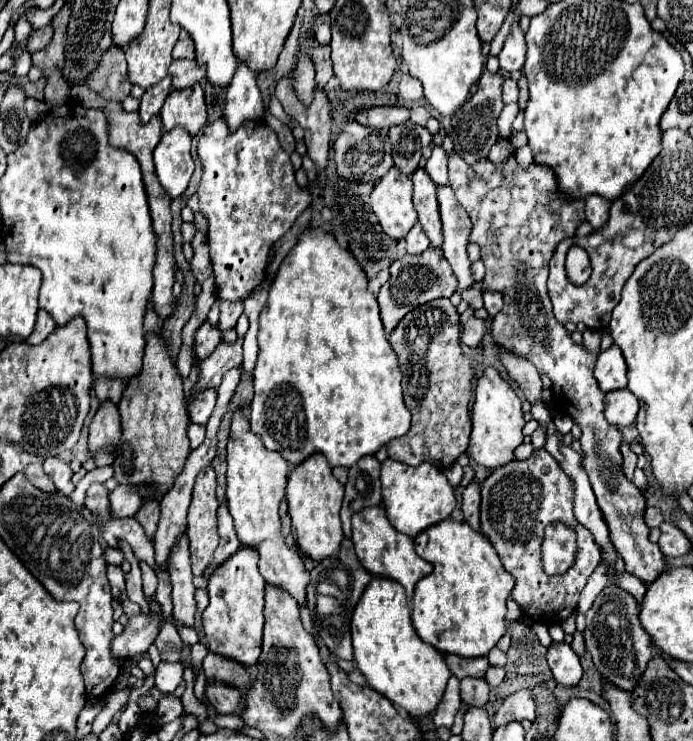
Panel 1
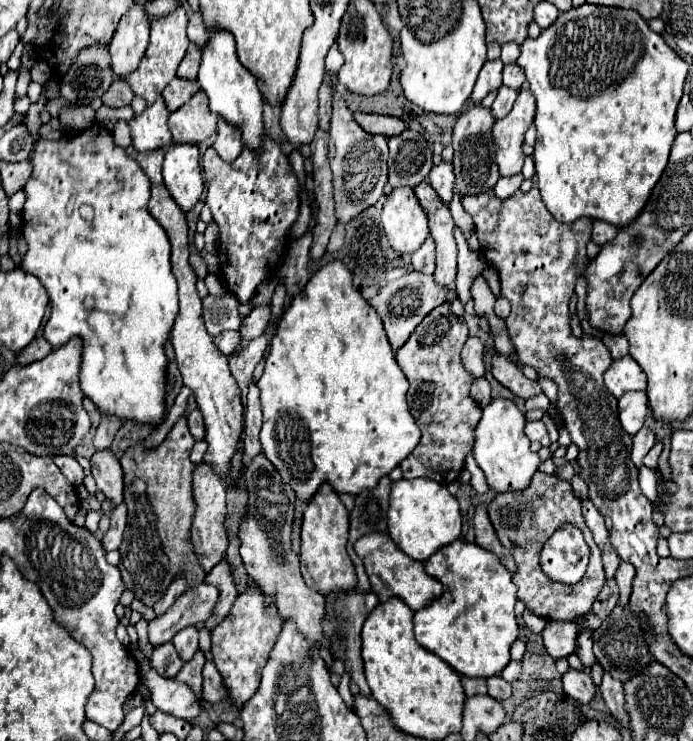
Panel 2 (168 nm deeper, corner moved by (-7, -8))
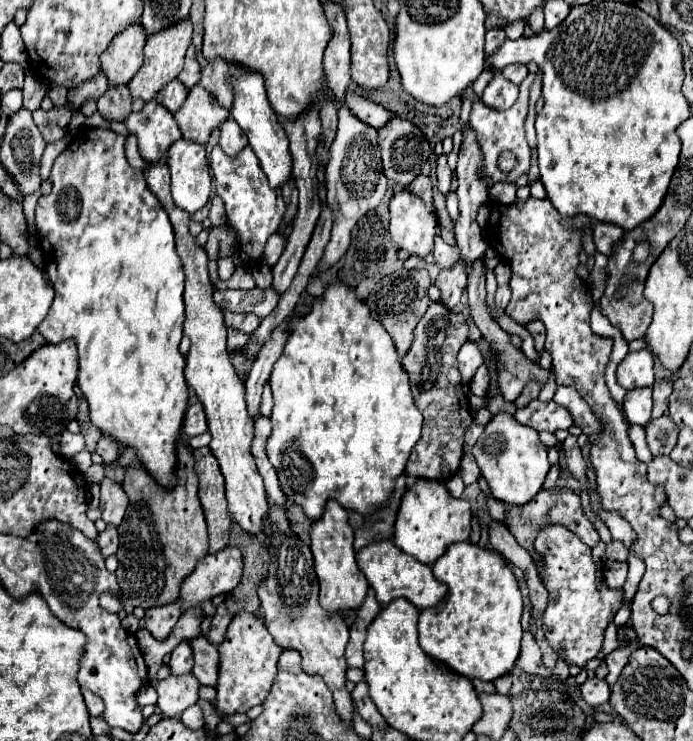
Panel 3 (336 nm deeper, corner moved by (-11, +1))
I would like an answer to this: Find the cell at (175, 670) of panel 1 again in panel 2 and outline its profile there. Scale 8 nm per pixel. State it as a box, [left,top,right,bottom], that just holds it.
[144,670,202,720]

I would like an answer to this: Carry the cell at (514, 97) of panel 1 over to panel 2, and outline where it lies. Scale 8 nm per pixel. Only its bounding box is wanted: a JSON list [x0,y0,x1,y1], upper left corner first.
[492,86,516,120]

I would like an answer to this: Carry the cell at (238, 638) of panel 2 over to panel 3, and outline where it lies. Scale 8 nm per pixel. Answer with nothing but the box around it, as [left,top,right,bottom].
[218,611,282,715]

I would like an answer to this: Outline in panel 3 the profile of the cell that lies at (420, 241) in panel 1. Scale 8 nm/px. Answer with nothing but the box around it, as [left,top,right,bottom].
[432,235,458,267]

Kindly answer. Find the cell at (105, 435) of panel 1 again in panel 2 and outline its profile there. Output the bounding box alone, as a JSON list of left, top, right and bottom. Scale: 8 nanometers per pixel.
[92,450,124,508]

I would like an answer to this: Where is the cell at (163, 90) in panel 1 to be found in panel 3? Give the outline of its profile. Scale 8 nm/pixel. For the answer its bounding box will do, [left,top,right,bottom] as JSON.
[124,99,182,161]

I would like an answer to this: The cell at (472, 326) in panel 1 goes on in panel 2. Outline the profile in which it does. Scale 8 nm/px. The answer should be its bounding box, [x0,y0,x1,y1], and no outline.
[462,336,484,376]

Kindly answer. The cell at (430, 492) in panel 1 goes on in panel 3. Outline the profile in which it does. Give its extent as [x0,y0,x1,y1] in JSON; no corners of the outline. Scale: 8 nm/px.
[394,479,472,565]

